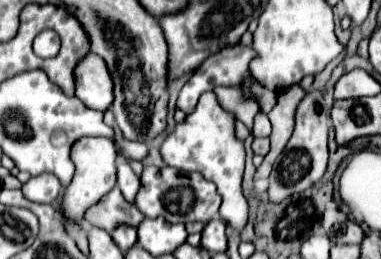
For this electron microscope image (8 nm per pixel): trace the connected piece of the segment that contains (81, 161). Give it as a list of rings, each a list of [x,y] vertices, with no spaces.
[[[88,136],[80,138],[72,146],[72,162],[76,164],[76,174],[70,186],[64,190],[62,196],[62,214],[74,220],[84,220],[84,212],[88,210],[88,204],[96,204],[100,196],[108,194],[110,188],[116,184],[116,147],[110,138],[98,138]]]

